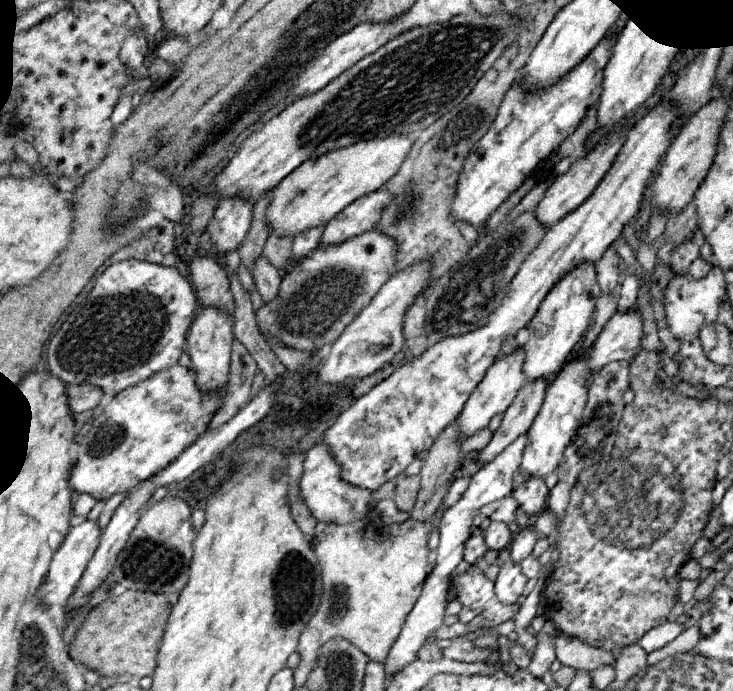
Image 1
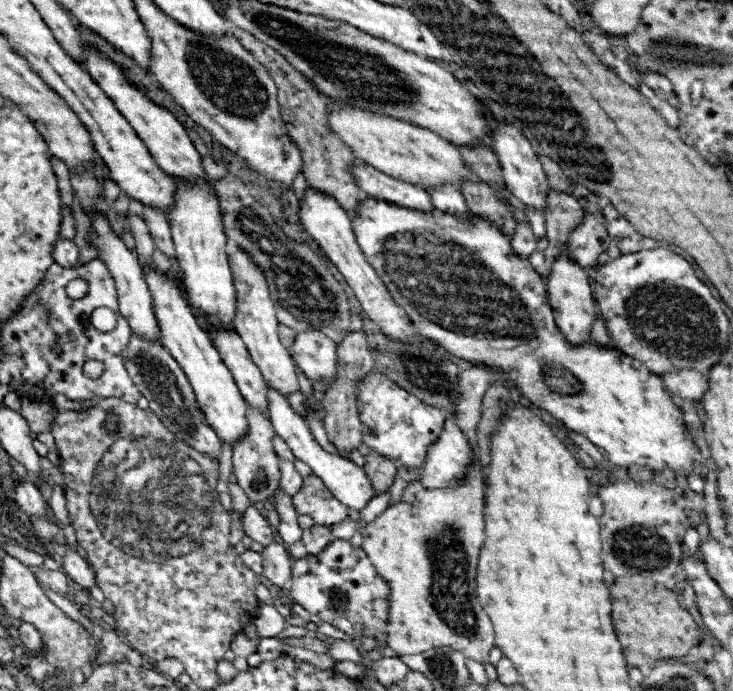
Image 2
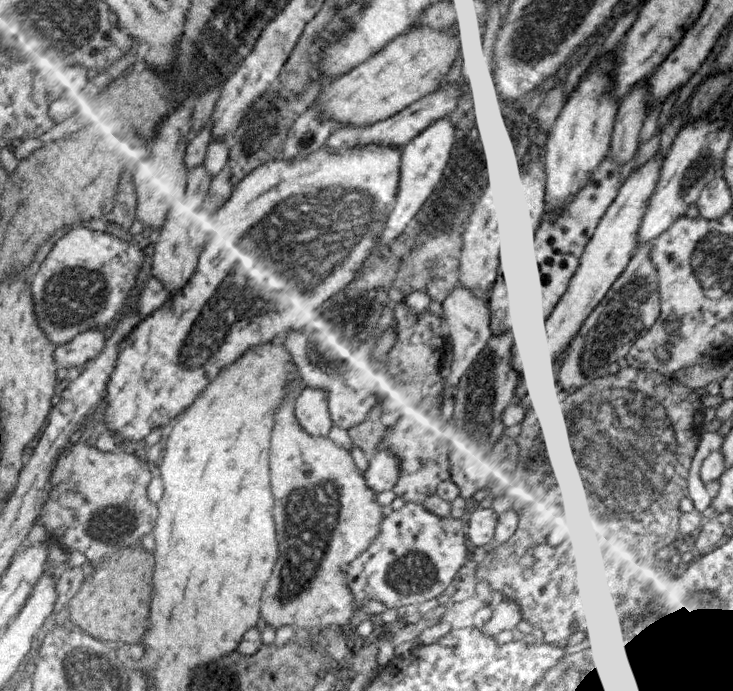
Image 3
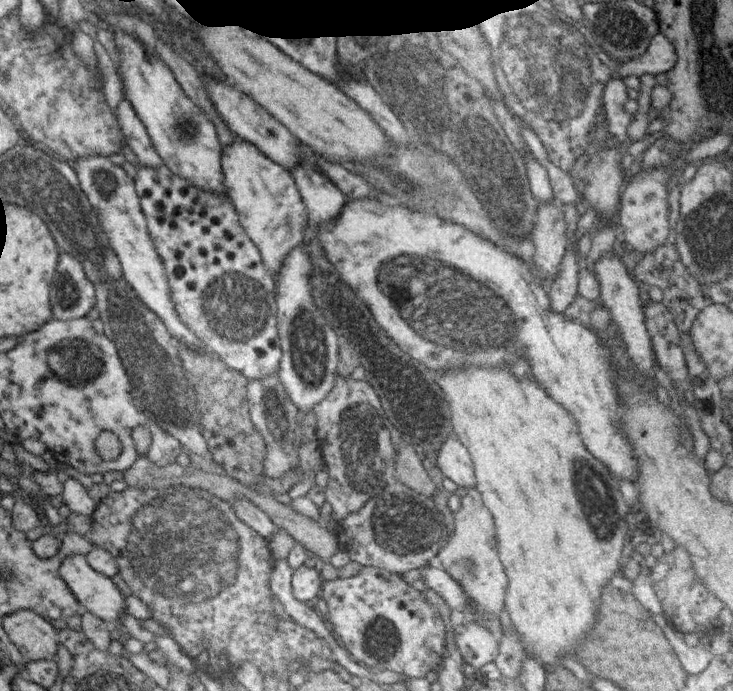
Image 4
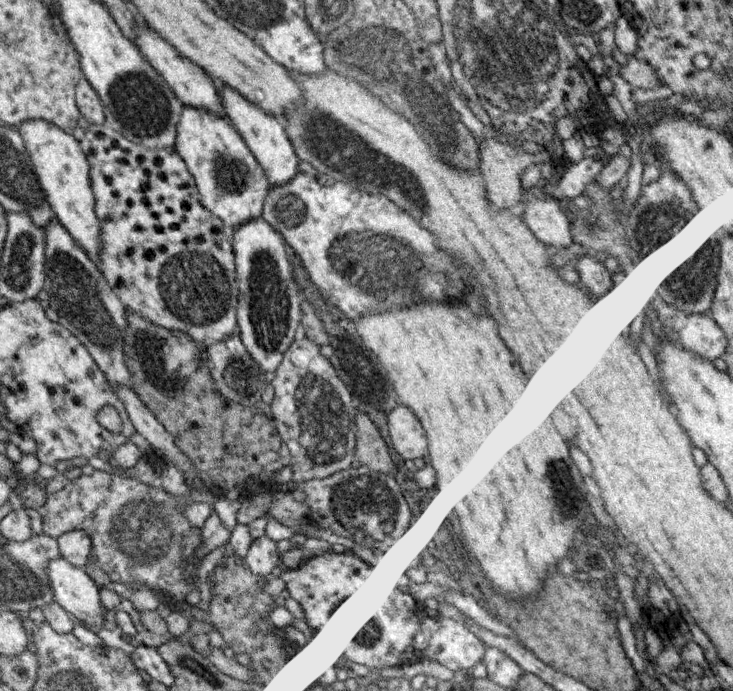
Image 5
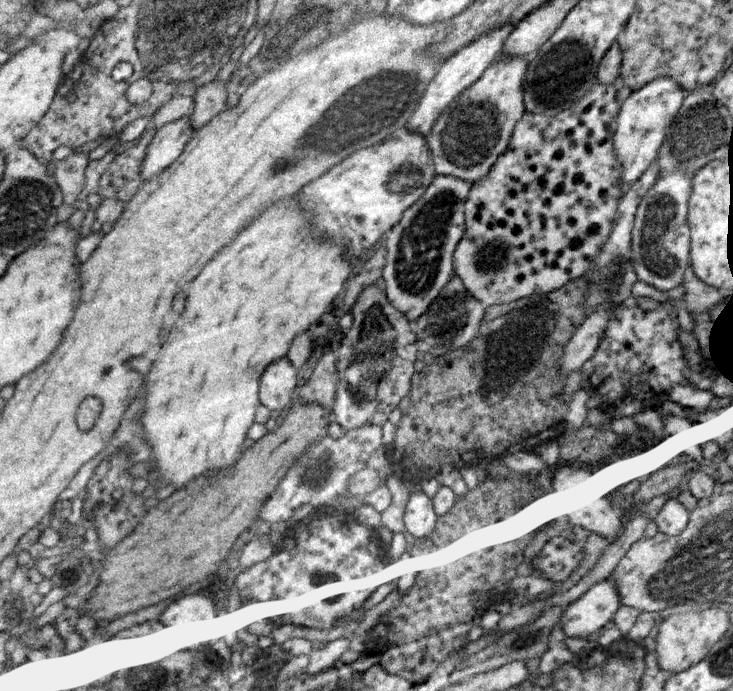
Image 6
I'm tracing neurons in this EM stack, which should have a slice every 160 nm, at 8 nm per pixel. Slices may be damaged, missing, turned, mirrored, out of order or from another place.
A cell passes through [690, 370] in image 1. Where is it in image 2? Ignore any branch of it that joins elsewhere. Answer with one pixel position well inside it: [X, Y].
[35, 367]

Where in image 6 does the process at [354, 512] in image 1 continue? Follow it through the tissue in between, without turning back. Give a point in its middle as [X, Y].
[279, 384]

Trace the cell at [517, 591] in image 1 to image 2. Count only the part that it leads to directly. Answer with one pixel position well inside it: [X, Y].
[274, 559]

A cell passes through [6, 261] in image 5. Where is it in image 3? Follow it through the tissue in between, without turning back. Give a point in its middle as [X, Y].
[714, 202]

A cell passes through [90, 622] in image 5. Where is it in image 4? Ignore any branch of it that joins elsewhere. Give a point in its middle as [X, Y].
[98, 594]

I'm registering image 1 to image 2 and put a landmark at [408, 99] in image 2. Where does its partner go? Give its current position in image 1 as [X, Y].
[374, 101]

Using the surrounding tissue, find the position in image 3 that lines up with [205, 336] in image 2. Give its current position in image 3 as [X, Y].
[562, 291]

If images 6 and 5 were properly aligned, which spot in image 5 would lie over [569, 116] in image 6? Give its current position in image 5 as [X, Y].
[126, 140]

